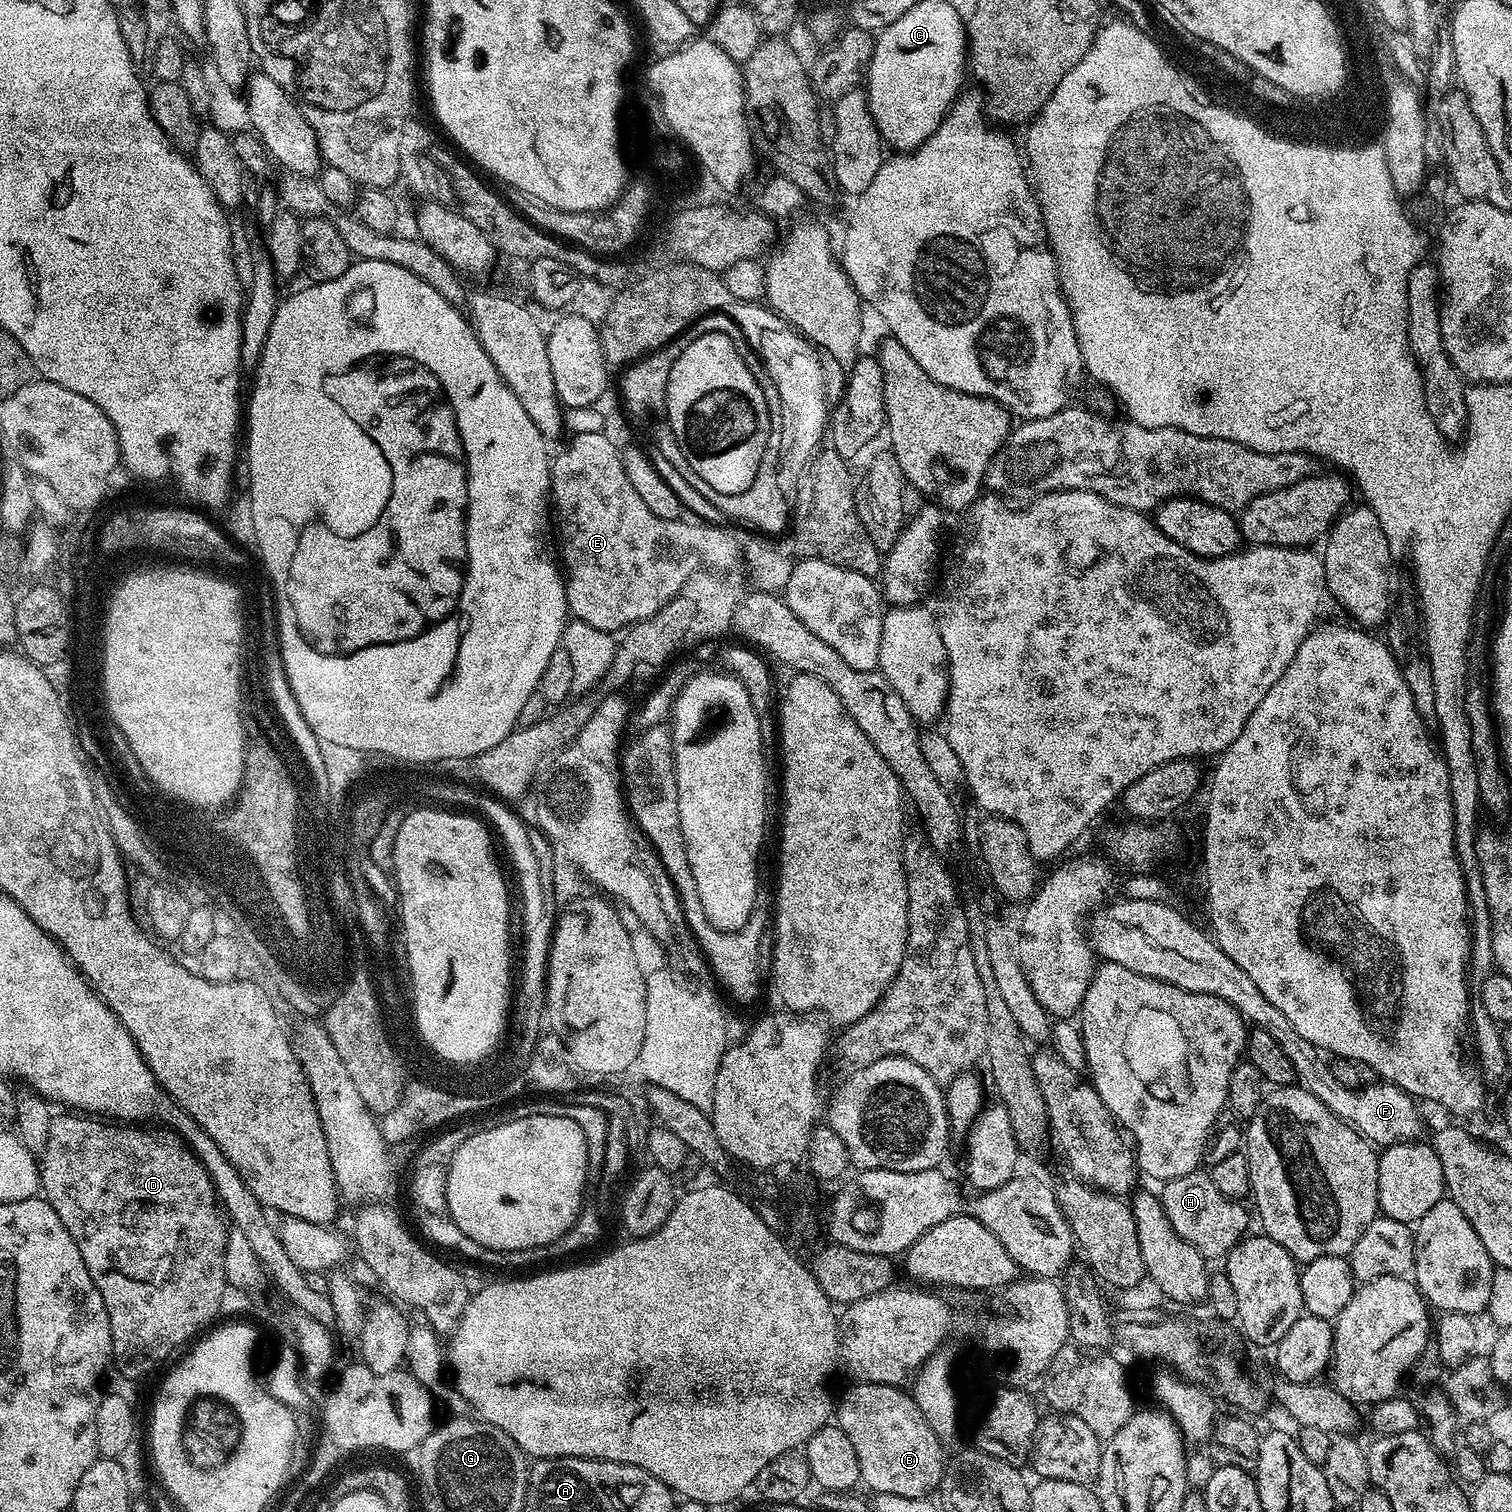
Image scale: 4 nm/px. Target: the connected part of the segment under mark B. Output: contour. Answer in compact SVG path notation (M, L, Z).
M859 1382L851 1385L853 1388L848 1388L844 1392L844 1397L839 1397L838 1403L834 1408L834 1420L846 1434L846 1438L850 1438L851 1444L854 1445L854 1454L858 1454L858 1466L860 1467L860 1479L863 1487L873 1488L876 1494L880 1496L897 1496L898 1498L914 1498L915 1500L923 1500L929 1494L935 1493L940 1487L940 1482L943 1478L944 1467L946 1465L946 1455L944 1456L944 1448L942 1440L931 1428L929 1422L919 1409L918 1402L915 1401L913 1393L903 1387L894 1384L862 1384Z

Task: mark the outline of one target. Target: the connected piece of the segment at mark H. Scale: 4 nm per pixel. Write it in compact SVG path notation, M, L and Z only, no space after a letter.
M1197 1170L1182 1178L1174 1178L1161 1188L1164 1189L1159 1189L1158 1195L1166 1210L1166 1218L1170 1218L1170 1226L1178 1238L1190 1242L1190 1246L1194 1246L1194 1250L1209 1262L1227 1257L1230 1249L1239 1244L1249 1231L1245 1205L1218 1194L1218 1186L1214 1186L1207 1171Z

